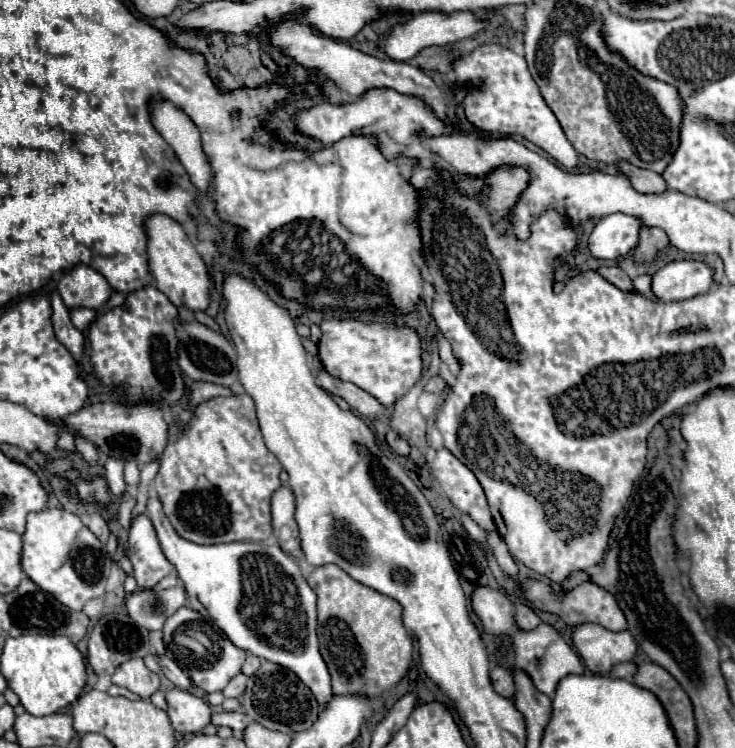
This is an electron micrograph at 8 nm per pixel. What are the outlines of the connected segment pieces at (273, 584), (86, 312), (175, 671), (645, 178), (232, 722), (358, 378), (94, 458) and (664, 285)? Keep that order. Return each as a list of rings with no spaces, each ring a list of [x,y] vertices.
[[[158,497],[148,499],[146,511],[154,523],[164,555],[176,567],[180,579],[186,585],[186,591],[198,599],[200,603],[198,609],[206,617],[210,617],[212,623],[216,623],[236,647],[294,671],[300,677],[300,681],[308,685],[310,691],[316,695],[316,701],[320,705],[326,705],[334,695],[330,691],[332,687],[330,687],[328,667],[318,651],[316,593],[312,591],[312,587],[308,587],[308,581],[304,579],[298,563],[286,551],[280,551],[278,545],[260,545],[252,541],[222,543],[222,545],[196,545],[192,541],[186,541],[176,535],[174,527],[162,513],[162,503]]]
[[[74,309],[70,311],[70,319],[74,323],[74,327],[78,327],[80,331],[86,331],[88,325],[94,321],[96,313],[92,309]]]
[[[164,655],[164,657],[158,659],[158,663],[160,663],[164,675],[172,681],[172,685],[176,689],[182,689],[182,691],[190,691],[192,689],[192,685],[194,685],[192,679],[188,679],[188,675],[178,667],[178,663],[174,659],[170,659],[170,657]]]
[[[618,161],[614,165],[630,179],[630,183],[634,185],[634,189],[640,191],[640,193],[662,193],[662,191],[668,189],[666,183],[664,183],[664,179],[662,179],[662,175],[658,175],[654,171],[634,167],[628,161]]]
[[[222,711],[222,713],[214,713],[214,715],[212,715],[212,723],[218,725],[218,727],[220,727],[220,725],[226,725],[226,727],[244,731],[244,727],[248,727],[248,717],[246,717],[244,713],[240,713],[240,711],[236,711],[236,713],[226,713],[226,711]]]
[[[356,319],[348,321],[324,321],[320,325],[322,339],[318,343],[318,355],[324,369],[334,379],[344,379],[374,395],[384,407],[394,405],[414,383],[420,379],[420,339],[412,329],[366,325]]]
[[[76,439],[76,451],[82,455],[82,459],[88,463],[88,465],[98,465],[98,451],[92,443],[84,441],[84,439]]]
[[[672,261],[652,275],[652,293],[658,301],[682,301],[708,291],[712,269],[700,261]]]

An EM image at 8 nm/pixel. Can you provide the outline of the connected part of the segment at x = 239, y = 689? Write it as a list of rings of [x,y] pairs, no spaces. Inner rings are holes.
[[[240,673],[240,675],[236,675],[226,687],[224,687],[224,697],[240,697],[242,693],[244,693],[244,689],[246,689],[246,683],[248,683],[248,677],[244,675],[244,673]]]

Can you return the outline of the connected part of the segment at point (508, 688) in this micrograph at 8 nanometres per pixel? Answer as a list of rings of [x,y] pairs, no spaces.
[[[494,667],[494,669],[490,671],[490,679],[492,679],[494,691],[496,691],[498,695],[508,697],[508,699],[514,697],[514,679],[512,679],[512,675],[510,675],[506,669]]]

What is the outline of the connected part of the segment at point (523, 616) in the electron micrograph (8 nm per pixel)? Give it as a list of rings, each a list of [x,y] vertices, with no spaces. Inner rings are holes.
[[[518,603],[518,605],[516,605],[514,617],[516,617],[518,627],[528,629],[528,631],[530,631],[530,629],[536,629],[536,627],[540,625],[540,617],[538,617],[536,611],[534,611],[530,605],[526,605],[526,603]]]

